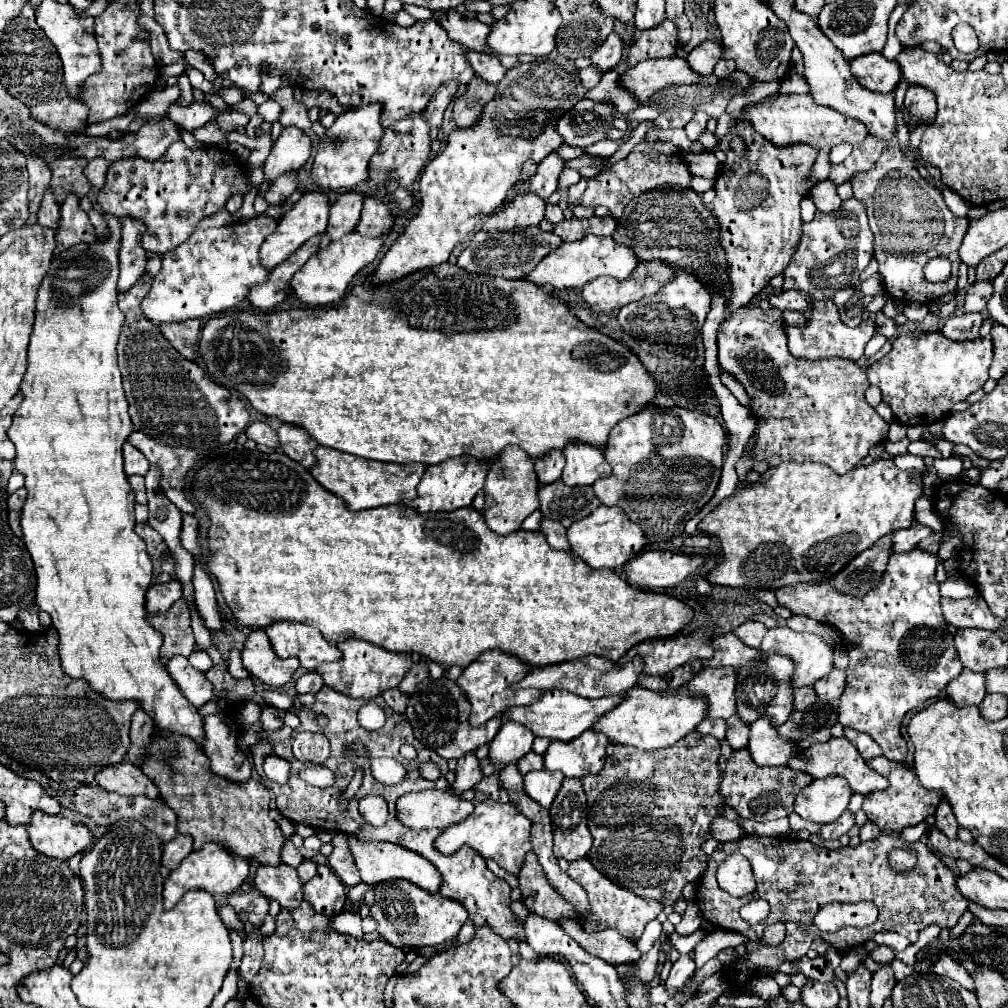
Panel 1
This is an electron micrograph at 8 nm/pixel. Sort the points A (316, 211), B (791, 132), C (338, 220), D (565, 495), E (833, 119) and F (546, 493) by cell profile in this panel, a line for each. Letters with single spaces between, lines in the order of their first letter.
A
B E
C
D F

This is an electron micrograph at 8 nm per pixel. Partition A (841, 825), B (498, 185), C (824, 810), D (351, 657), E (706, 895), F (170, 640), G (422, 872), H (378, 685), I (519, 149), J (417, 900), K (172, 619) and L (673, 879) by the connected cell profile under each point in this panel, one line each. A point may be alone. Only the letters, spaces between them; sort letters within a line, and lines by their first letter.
A
B I
C
D H
E
F K
G
J
L

